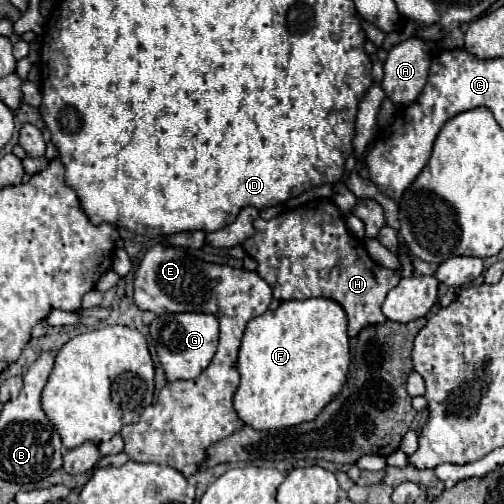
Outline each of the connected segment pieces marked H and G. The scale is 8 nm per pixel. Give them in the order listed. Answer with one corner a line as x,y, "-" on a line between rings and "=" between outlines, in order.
313,200
271,220
257,218
253,226
255,234
243,242
243,248
259,262
257,272
269,282
277,300
305,300
317,296
337,300
349,316
351,338
365,326
387,320
381,312
381,304
401,276
371,260
363,242
349,234
345,218
333,200
=
185,312
185,314
163,314
157,316
151,324
151,340
157,350
159,362
165,370
165,378
169,382
175,380
191,380
197,378
207,364
211,362
217,340
219,340
219,320
213,314
201,314
201,312

